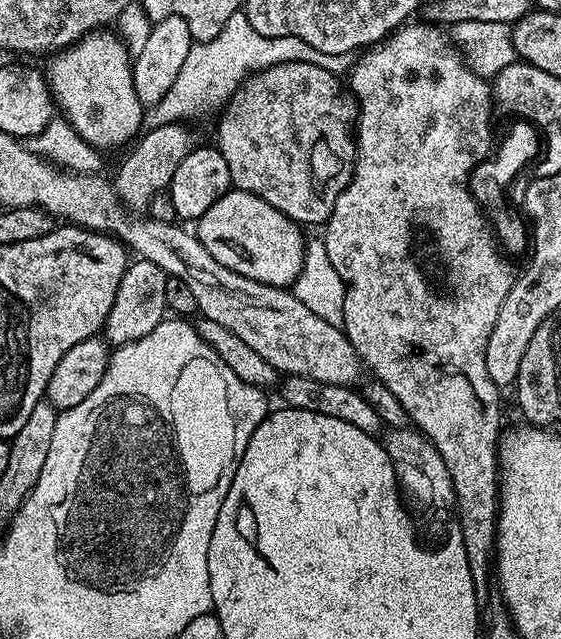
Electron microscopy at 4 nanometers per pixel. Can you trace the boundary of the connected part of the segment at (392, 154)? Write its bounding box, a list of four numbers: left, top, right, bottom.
[322,22,514,601]

